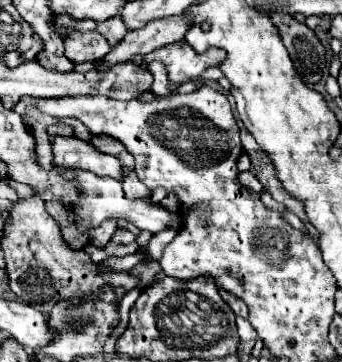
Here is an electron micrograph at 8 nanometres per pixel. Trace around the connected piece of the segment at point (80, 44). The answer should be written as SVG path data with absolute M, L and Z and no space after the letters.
M71 32L65 40L65 56L73 64L97 62L109 52L109 42L99 32Z

